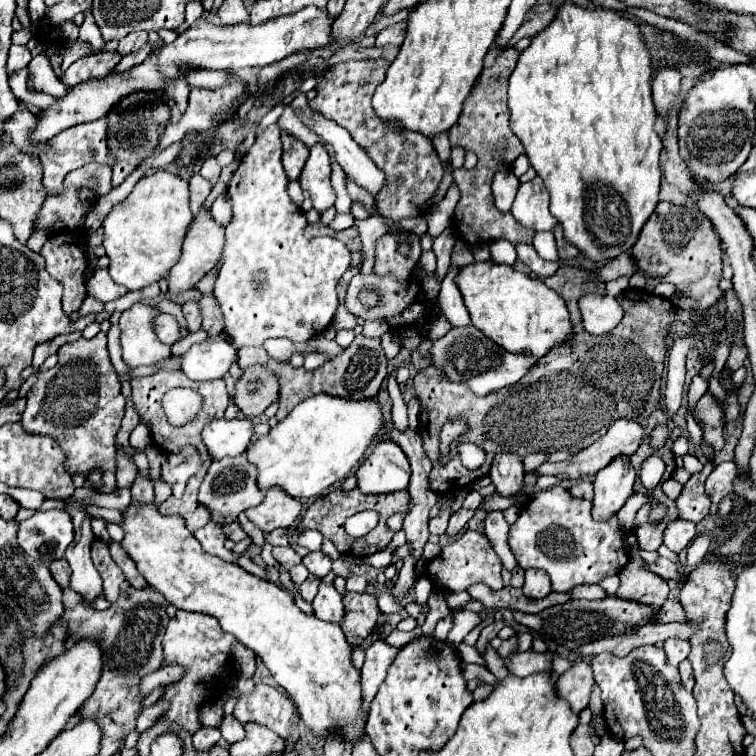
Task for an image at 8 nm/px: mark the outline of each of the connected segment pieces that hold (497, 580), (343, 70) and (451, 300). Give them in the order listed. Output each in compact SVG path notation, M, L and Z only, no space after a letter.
M470 529L456 535L456 539L448 543L446 547L442 547L440 555L428 563L428 579L432 581L432 585L438 587L438 591L448 589L450 593L468 591L468 587L472 587L474 583L484 583L492 589L502 589L504 583L502 583L500 571L502 571L502 561L494 553L486 535L480 531L470 531Z
M386 59L378 61L348 61L330 67L330 75L316 89L318 95L309 101L309 107L316 109L328 119L340 123L350 137L368 153L368 157L384 171L386 183L384 191L376 195L376 205L382 215L392 217L394 221L420 217L426 213L424 205L436 195L438 185L444 175L444 167L432 147L432 139L420 135L418 131L400 131L392 123L376 119L372 111L372 95L382 77L386 75L390 63Z
M452 265L442 281L442 289L440 289L440 295L438 295L438 303L444 311L444 315L448 317L448 321L456 327L462 327L462 325L468 325L470 323L470 315L464 307L464 299L460 295L460 289L456 287L456 275L460 273L460 265Z

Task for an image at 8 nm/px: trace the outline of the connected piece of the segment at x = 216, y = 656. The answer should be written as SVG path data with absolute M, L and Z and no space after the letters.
M178 611L176 617L170 619L164 639L162 639L162 649L164 649L164 659L162 659L162 667L164 665L180 665L184 669L184 675L180 681L174 681L170 685L166 685L162 699L168 703L168 711L164 713L164 719L160 721L172 721L178 723L180 727L184 727L190 735L194 735L200 729L200 709L202 705L210 699L212 691L210 687L214 685L214 689L222 689L222 683L228 679L226 677L226 665L232 657L232 647L234 647L236 639L230 633L224 633L220 629L220 623L214 617L208 617L204 613L190 613L190 611Z

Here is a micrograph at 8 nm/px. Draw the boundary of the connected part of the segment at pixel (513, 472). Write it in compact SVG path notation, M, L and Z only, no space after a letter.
M512 453L494 455L492 467L490 467L490 479L502 497L522 495L520 491L522 479L524 479L522 457L512 455Z

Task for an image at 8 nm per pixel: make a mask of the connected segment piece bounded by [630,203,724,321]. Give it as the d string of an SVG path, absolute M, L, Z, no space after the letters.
M658 203L630 253L640 271L650 277L662 277L662 281L674 283L678 293L694 297L698 301L698 309L694 311L698 321L710 307L716 305L722 295L718 281L722 279L724 251L720 239L714 235L710 219L706 219L706 215L702 215L698 209L680 207L674 203Z

